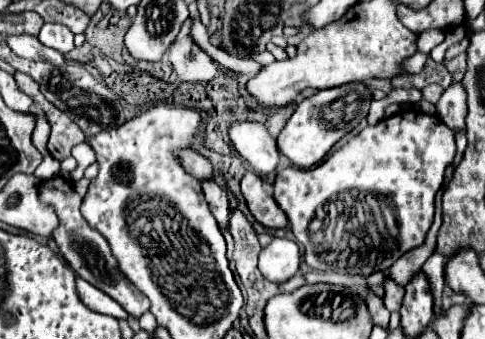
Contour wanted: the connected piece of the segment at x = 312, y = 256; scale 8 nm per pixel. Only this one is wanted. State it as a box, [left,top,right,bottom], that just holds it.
[275,109,455,275]

